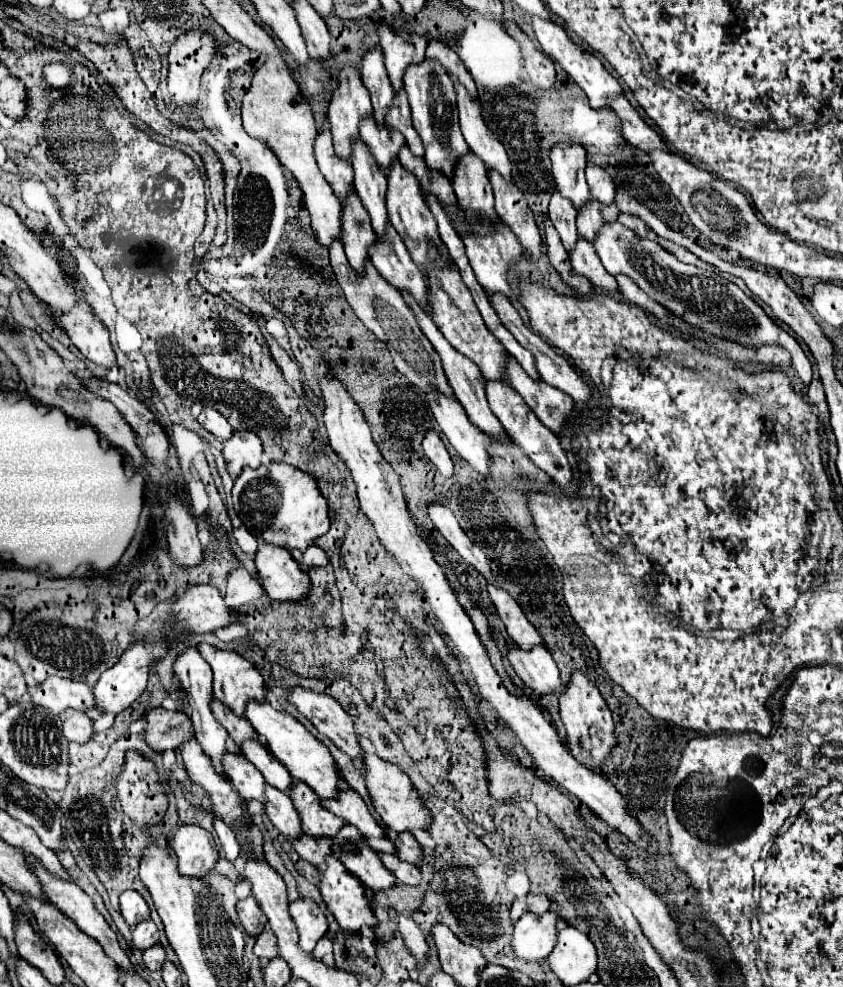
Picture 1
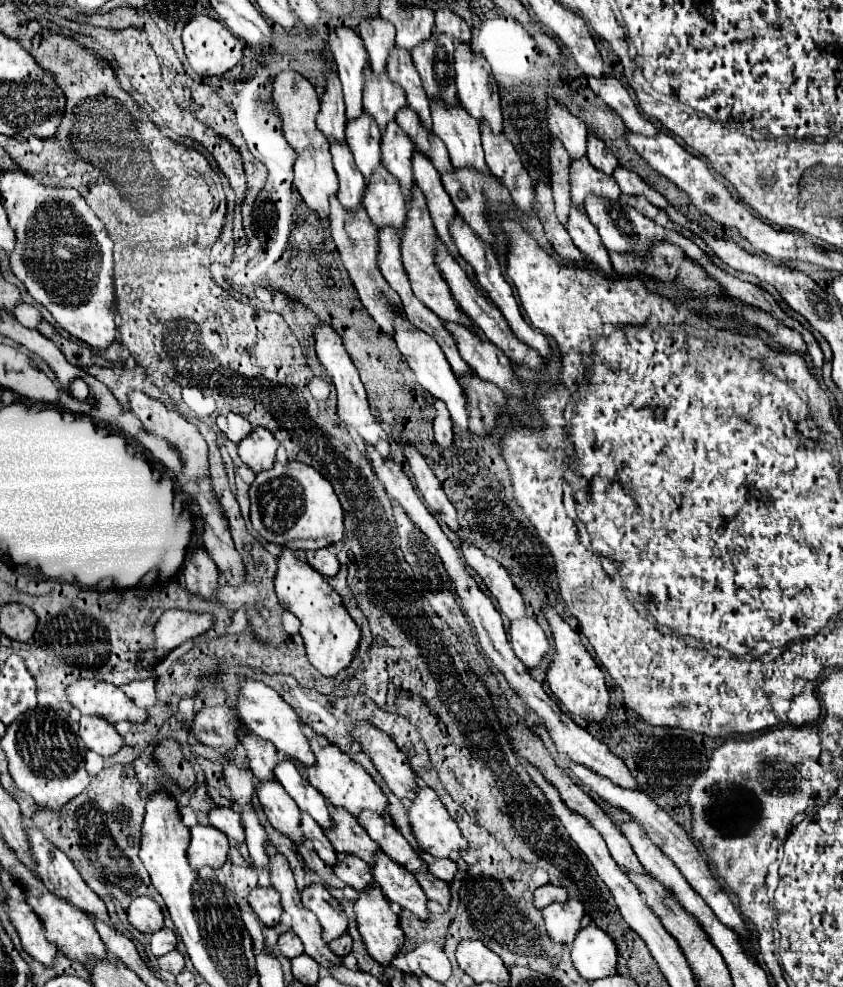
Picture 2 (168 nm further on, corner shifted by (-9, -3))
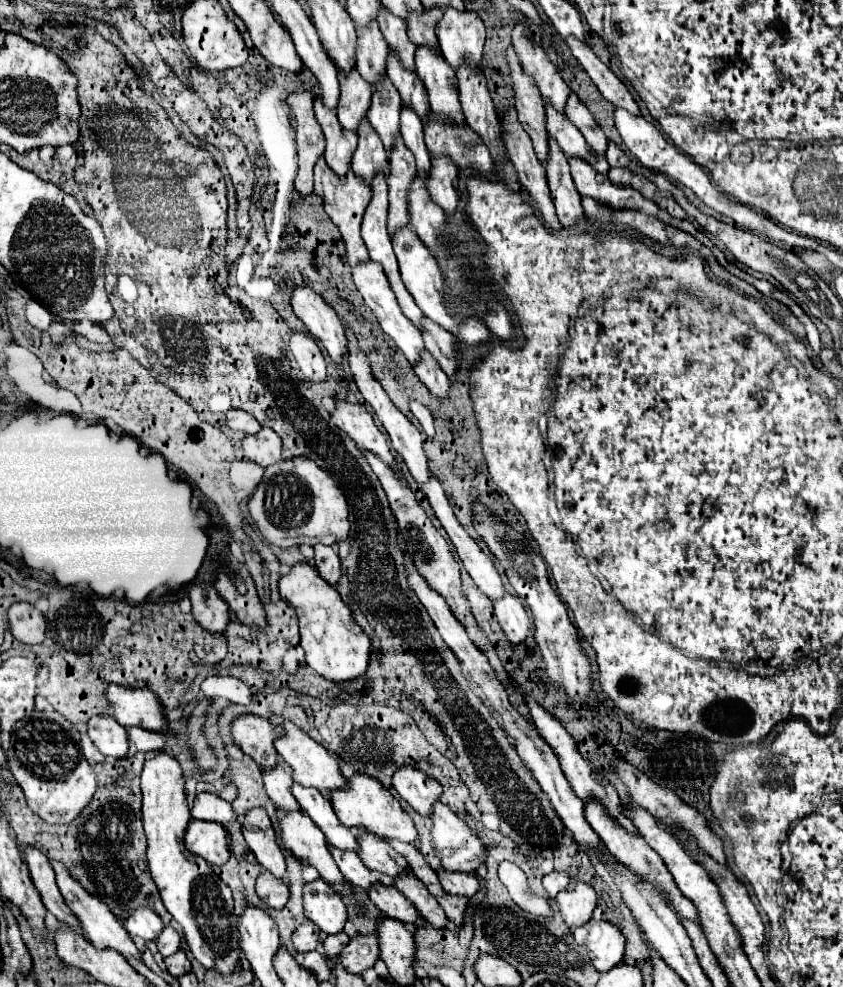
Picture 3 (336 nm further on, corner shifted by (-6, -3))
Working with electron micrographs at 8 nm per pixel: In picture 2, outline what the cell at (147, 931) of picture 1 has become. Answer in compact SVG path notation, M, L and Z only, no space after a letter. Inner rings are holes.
M162 928L158 932L152 934L150 938L150 948L152 948L152 954L156 956L164 956L168 952L172 952L176 948L176 934L170 930L170 928Z

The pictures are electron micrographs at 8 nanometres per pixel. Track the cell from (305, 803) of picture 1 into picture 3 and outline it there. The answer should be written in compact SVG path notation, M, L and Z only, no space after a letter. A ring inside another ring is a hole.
M359 830L357 842L359 842L359 858L365 862L367 868L387 876L395 876L403 872L403 868L409 870L401 854L397 854L383 838L375 834L367 834L365 830Z

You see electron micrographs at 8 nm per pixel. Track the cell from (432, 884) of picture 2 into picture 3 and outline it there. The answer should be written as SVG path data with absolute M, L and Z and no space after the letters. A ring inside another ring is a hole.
M441 894L441 896L437 898L437 902L441 904L441 908L445 910L447 918L449 918L453 924L461 924L461 916L463 916L467 898L457 896L457 894Z

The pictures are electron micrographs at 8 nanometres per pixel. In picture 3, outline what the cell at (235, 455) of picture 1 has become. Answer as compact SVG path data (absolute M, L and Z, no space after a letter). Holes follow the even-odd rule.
M261 428L253 436L243 438L243 452L245 458L259 464L261 468L267 468L275 462L281 462L281 438L271 428Z

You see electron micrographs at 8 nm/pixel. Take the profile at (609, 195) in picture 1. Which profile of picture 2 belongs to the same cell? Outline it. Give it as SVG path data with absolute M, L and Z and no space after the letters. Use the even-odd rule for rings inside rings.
M588 128L588 150L586 150L586 156L588 156L588 160L590 160L598 170L602 170L602 172L606 172L606 174L612 174L614 168L618 166L618 160L614 158L614 154L606 148L604 142L600 142L600 140L596 138L596 134L594 134L590 128Z

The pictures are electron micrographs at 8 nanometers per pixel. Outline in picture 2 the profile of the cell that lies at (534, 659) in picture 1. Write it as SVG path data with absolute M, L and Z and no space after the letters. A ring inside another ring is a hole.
M530 616L512 620L508 634L510 634L510 644L512 644L514 654L528 668L536 668L540 664L540 660L544 658L544 654L550 650L550 642L548 642L544 630Z

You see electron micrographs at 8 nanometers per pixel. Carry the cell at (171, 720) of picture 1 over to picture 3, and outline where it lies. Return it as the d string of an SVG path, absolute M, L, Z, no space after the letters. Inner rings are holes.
M255 714L235 716L231 722L231 738L243 754L251 756L261 768L269 770L277 762L277 752L273 740L279 736L279 728L273 726L267 718Z

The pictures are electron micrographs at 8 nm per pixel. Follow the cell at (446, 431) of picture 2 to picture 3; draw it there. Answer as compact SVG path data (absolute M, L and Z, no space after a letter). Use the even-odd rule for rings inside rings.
M425 352L423 362L419 366L415 366L415 374L437 400L447 400L451 380L445 376L445 372L439 368L439 364L433 360L433 356L429 352Z

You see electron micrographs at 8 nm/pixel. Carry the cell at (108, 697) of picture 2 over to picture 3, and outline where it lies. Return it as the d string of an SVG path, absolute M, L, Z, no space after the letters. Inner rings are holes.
M107 686L103 696L109 702L107 714L113 716L121 726L141 726L151 732L165 732L165 716L159 698L151 690Z

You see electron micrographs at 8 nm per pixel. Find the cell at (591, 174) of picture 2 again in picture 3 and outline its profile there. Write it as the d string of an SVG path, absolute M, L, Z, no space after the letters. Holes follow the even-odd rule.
M545 104L545 110L547 110L547 132L551 134L551 138L555 138L563 154L567 158L583 158L589 164L589 160L595 154L587 146L583 134L563 114L555 112L549 104Z

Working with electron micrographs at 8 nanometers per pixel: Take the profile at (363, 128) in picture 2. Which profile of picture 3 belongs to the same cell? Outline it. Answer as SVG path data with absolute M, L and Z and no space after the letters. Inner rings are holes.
M353 70L347 78L339 74L339 84L341 84L341 96L339 96L339 106L337 106L337 116L339 124L345 130L357 132L361 120L365 120L367 110L371 106L371 96L373 90L359 78L357 70Z

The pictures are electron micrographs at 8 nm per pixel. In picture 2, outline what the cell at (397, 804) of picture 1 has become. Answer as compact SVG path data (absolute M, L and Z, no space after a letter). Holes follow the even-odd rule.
M418 782L416 800L414 800L414 804L410 804L408 810L410 810L408 814L410 814L410 824L412 824L412 830L414 830L414 836L416 836L420 848L424 852L428 852L436 858L450 858L452 852L462 852L462 850L468 848L468 840L460 834L458 824L448 814L442 800L438 798L438 794L430 786L426 786L424 782Z

